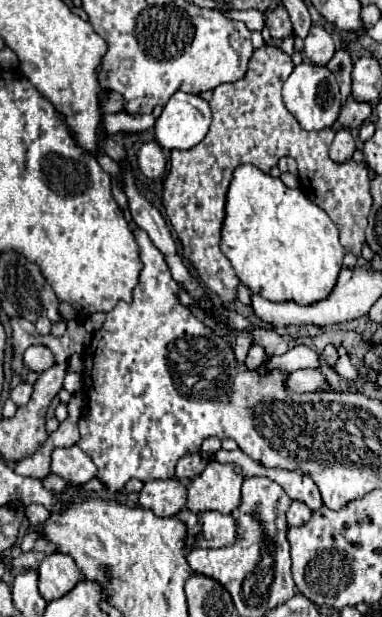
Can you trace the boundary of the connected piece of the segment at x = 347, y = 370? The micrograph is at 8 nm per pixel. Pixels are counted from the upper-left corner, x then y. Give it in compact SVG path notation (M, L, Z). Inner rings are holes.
M341 356L333 368L335 368L335 372L337 372L339 376L343 376L343 378L349 378L349 380L359 378L359 376L357 376L355 366L353 366L353 364L351 364L351 360L349 360L349 356Z

